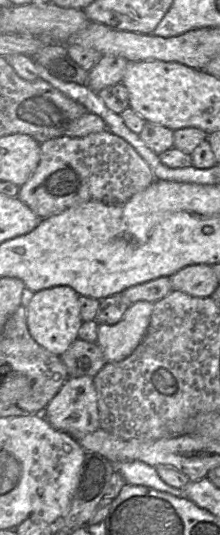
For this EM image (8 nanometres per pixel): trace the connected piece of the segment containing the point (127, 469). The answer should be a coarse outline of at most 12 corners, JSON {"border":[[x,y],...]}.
{"border":[[123,461],[115,468],[126,483],[142,485],[179,498],[183,489],[166,484],[155,467]]}

